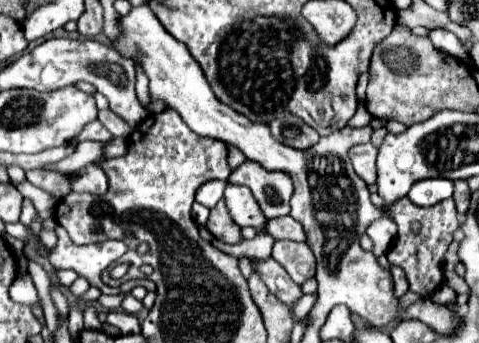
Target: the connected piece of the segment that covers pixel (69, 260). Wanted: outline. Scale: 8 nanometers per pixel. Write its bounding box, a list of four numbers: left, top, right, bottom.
[49,226,155,294]

